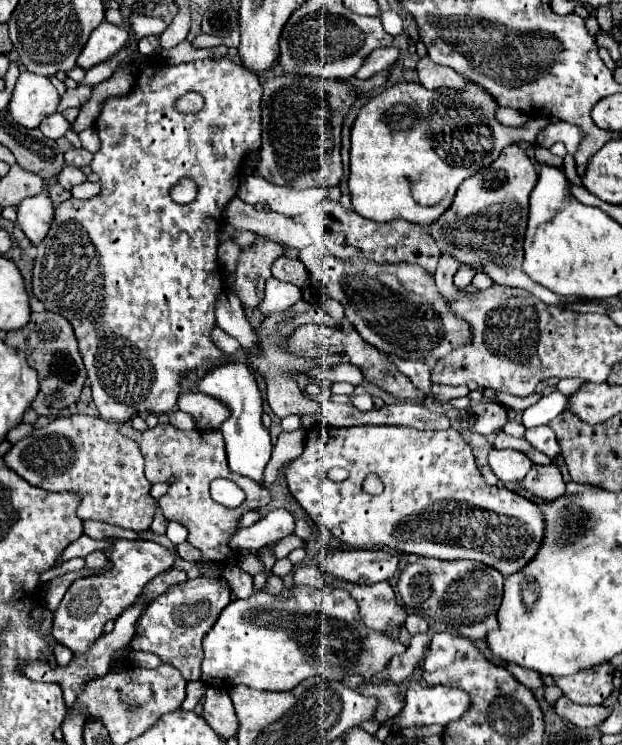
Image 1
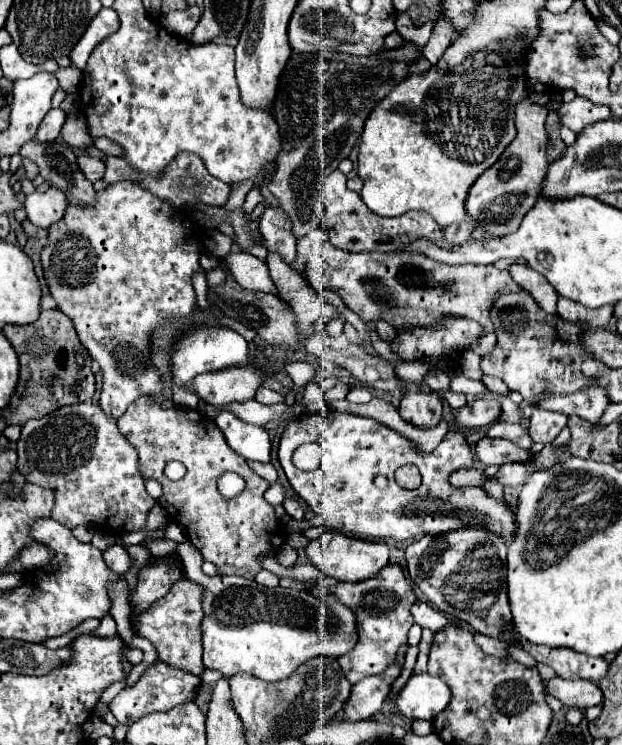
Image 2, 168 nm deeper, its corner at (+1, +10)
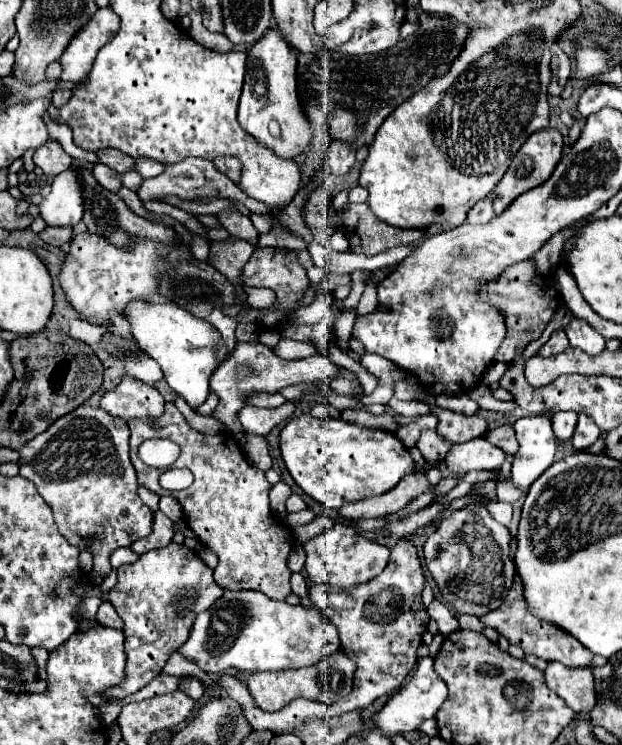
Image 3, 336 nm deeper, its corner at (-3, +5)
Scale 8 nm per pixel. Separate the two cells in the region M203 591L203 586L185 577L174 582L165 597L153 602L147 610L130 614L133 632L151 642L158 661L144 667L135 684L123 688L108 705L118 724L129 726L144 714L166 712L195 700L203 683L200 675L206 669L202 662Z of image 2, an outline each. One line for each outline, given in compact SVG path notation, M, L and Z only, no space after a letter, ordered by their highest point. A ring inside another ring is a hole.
M189 578L174 582L164 598L153 602L147 610L130 615L132 630L155 647L158 661L200 676L206 668L202 662L203 586Z
M157 661L144 667L143 674L139 676L135 684L123 688L122 692L119 692L113 698L108 705L109 710L119 722L118 724L129 726L132 722L142 718L144 714L166 712L166 710L171 710L171 708L179 706L179 704L195 700L198 694L197 691L202 683L200 676L194 676L190 672L185 672L180 670L180 668L168 666L165 662Z

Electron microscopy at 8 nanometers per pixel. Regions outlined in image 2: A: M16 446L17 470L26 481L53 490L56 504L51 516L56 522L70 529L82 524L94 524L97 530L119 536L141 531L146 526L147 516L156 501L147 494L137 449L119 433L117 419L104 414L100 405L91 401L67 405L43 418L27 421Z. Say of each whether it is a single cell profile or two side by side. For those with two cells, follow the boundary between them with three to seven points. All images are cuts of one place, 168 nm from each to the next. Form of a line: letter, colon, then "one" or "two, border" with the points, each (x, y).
A: one

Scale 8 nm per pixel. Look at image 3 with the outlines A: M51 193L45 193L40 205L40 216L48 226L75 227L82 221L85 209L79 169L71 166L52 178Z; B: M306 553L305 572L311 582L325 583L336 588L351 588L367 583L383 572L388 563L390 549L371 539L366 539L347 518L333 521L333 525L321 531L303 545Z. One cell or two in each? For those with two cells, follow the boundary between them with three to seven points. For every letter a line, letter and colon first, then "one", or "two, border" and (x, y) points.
A: one
B: one

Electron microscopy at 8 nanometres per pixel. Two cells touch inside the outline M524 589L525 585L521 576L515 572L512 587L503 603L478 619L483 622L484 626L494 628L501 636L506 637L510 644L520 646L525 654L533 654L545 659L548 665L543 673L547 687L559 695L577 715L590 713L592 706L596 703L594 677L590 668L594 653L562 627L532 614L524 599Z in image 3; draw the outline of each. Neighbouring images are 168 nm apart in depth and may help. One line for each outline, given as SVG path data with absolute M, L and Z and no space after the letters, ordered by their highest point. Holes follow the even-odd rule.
M515 572L512 587L503 603L478 619L483 622L484 626L494 628L501 636L506 637L510 644L520 646L525 654L536 655L547 662L561 662L569 667L590 667L594 653L589 651L578 639L575 639L574 635L563 630L562 627L532 614L526 599L524 599L524 589L525 585L521 576Z
M548 662L543 673L547 687L559 695L574 713L590 713L596 703L594 677L590 667L569 667L561 662Z

